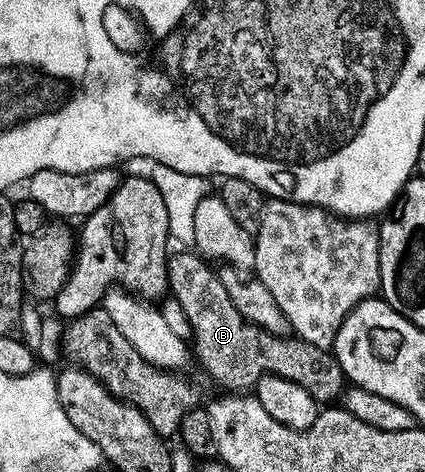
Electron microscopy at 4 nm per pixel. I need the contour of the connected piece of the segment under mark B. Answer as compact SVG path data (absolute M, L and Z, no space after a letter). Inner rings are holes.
M198 252L175 253L168 258L168 288L180 301L191 325L193 349L199 352L199 361L224 385L227 391L251 391L267 373L289 379L320 403L331 403L345 389L343 369L335 360L334 352L313 347L294 335L278 337L253 323L249 323L233 307L233 299L219 281L219 274Z

